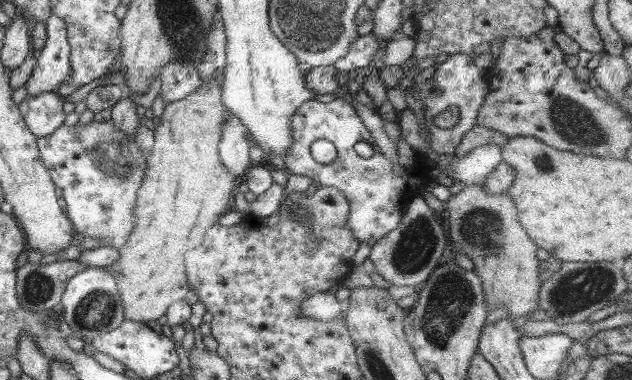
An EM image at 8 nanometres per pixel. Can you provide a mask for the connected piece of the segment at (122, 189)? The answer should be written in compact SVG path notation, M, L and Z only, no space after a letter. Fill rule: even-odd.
M110 121L90 123L81 126L62 124L52 135L37 138L40 159L50 172L54 185L62 189L62 197L66 202L66 215L73 224L78 238L96 238L100 245L120 248L128 234L132 232L135 220L133 213L136 209L138 190L144 182L149 155L144 155L136 141L118 131L118 127Z

